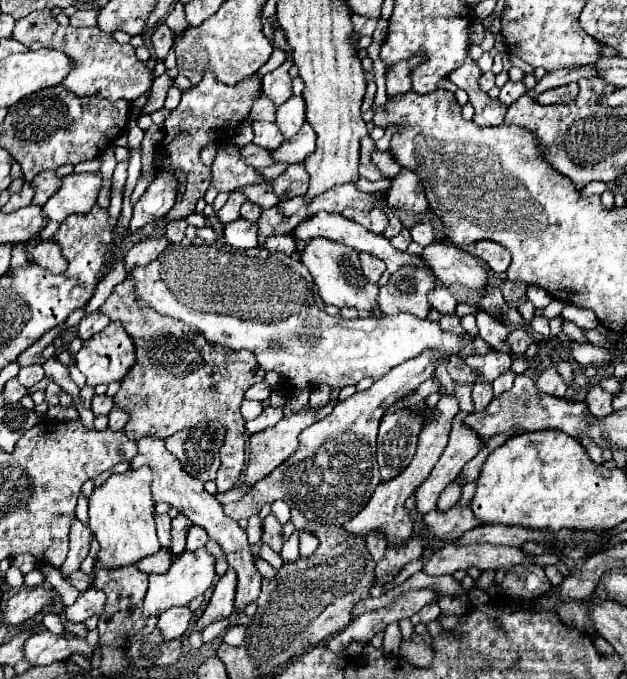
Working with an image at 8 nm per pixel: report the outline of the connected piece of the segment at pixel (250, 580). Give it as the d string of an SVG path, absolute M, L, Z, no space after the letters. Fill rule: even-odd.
M140 438L138 440L138 456L132 460L132 468L140 468L140 466L150 466L154 472L154 480L152 480L152 500L158 502L168 502L170 506L174 506L180 514L184 514L192 524L204 528L208 532L208 536L212 540L216 540L222 550L228 556L228 566L236 570L238 576L238 586L236 586L236 608L242 612L250 602L254 602L260 594L260 580L262 576L258 574L258 570L254 568L254 556L246 538L246 530L238 526L238 522L234 522L232 518L228 518L222 512L220 502L210 496L208 492L204 492L204 484L196 478L192 478L190 474L186 474L180 466L180 462L168 452L164 450L164 440L160 438Z

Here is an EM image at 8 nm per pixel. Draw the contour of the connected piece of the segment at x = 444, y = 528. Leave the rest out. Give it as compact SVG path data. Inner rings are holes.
M456 504L446 512L434 510L434 512L424 516L424 526L428 530L432 530L434 536L438 536L440 540L448 540L448 538L456 540L464 532L468 532L468 530L480 526L480 524L482 522L472 514L470 504L466 504L466 506Z

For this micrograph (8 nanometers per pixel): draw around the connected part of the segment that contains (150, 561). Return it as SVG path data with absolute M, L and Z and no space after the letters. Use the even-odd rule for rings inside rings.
M162 548L158 554L154 554L154 558L144 558L142 562L136 564L138 570L146 572L146 574L164 574L172 564L172 554Z

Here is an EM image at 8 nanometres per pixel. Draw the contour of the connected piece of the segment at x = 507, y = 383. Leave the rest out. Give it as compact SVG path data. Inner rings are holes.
M508 370L508 374L502 374L502 376L498 376L496 380L494 380L494 396L500 396L502 392L506 392L506 390L510 390L512 388L512 382L514 382L514 378L516 378L516 374L512 372L512 370Z

